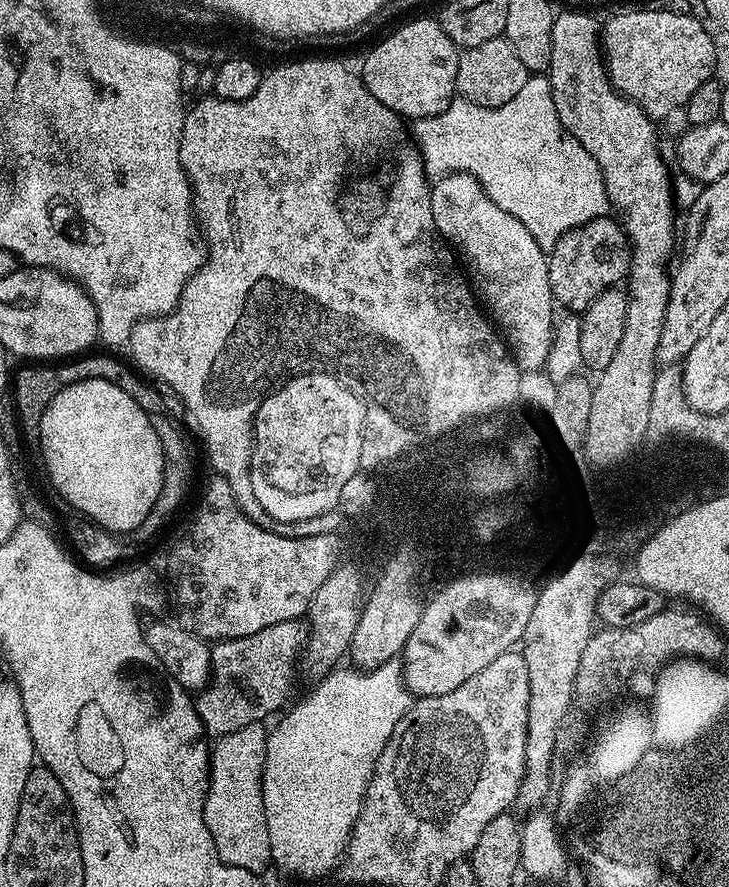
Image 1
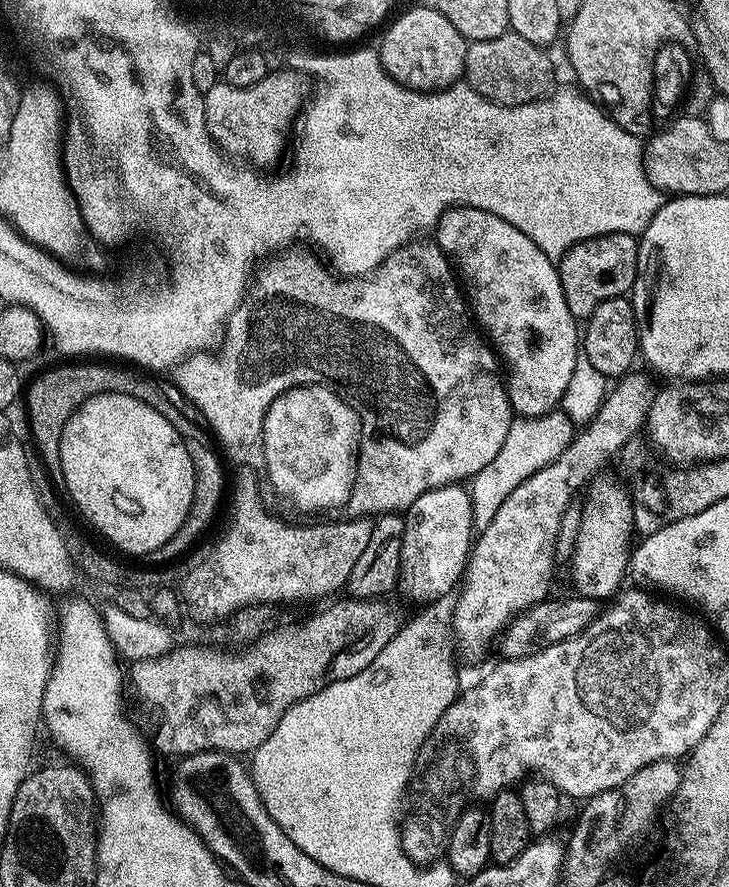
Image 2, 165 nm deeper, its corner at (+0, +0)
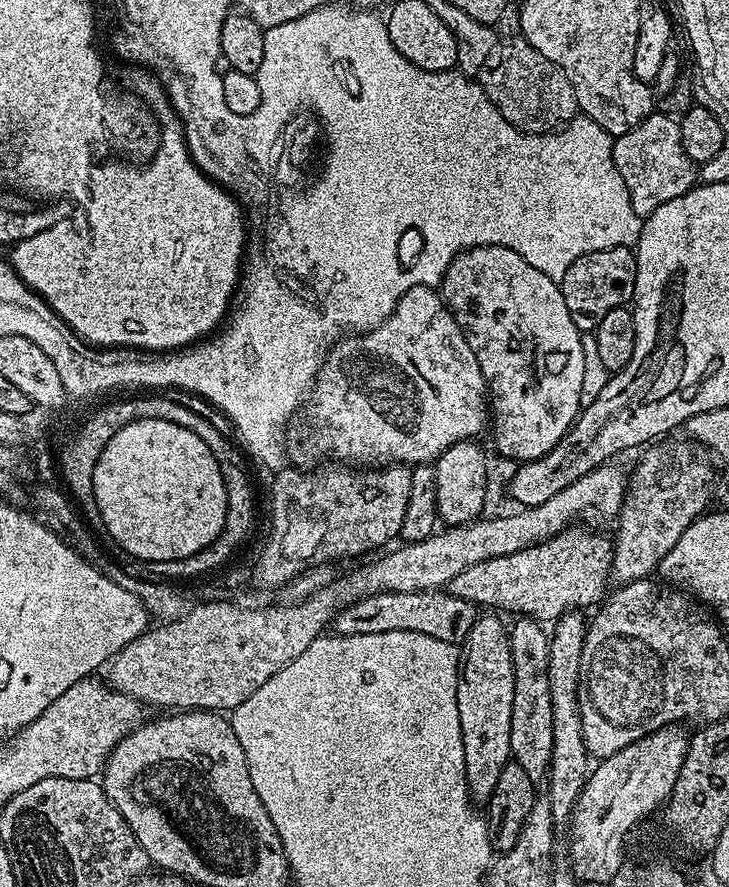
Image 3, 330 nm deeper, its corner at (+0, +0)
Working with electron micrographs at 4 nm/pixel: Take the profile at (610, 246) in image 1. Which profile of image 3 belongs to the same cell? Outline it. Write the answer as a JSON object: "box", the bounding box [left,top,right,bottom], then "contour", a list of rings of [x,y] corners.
{"box":[558,248,636,333],"contour":[[[607,248],[578,258],[558,281],[562,298],[572,311],[574,326],[583,333],[595,333],[598,322],[615,308],[625,307],[636,294],[636,253],[632,248]]]}

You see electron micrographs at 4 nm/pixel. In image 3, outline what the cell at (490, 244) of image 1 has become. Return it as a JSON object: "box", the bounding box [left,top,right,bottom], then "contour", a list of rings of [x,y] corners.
{"box":[438,244,585,462],"contour":[[[483,244],[477,248],[467,248],[465,252],[456,255],[454,262],[450,262],[443,280],[440,281],[438,291],[443,296],[444,303],[455,313],[458,326],[464,331],[466,342],[470,342],[470,350],[474,350],[474,358],[478,358],[478,366],[484,375],[484,383],[488,385],[490,432],[492,428],[492,440],[496,443],[497,450],[502,455],[516,460],[515,462],[527,462],[536,460],[539,456],[545,456],[567,434],[568,429],[576,423],[582,411],[580,395],[582,394],[582,374],[585,369],[582,342],[580,341],[582,333],[578,330],[578,326],[574,326],[572,311],[566,306],[566,298],[562,298],[559,283],[546,278],[546,274],[542,274],[542,270],[534,270],[534,266],[530,266],[530,262],[526,262],[526,258],[522,258],[522,254],[501,244]]]}

